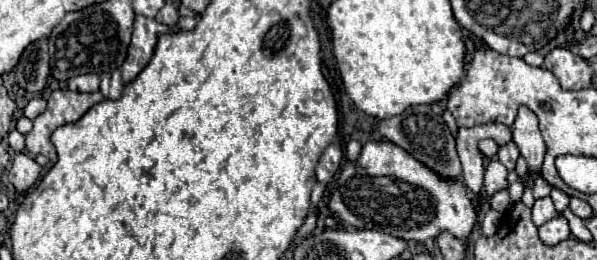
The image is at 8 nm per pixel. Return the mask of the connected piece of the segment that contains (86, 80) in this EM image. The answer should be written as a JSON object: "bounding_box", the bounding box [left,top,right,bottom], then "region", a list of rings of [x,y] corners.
{"bounding_box":[68,74,100,92],"region":[[[82,74],[82,76],[70,78],[68,86],[70,90],[78,90],[78,92],[98,92],[100,78],[96,74]]]}

